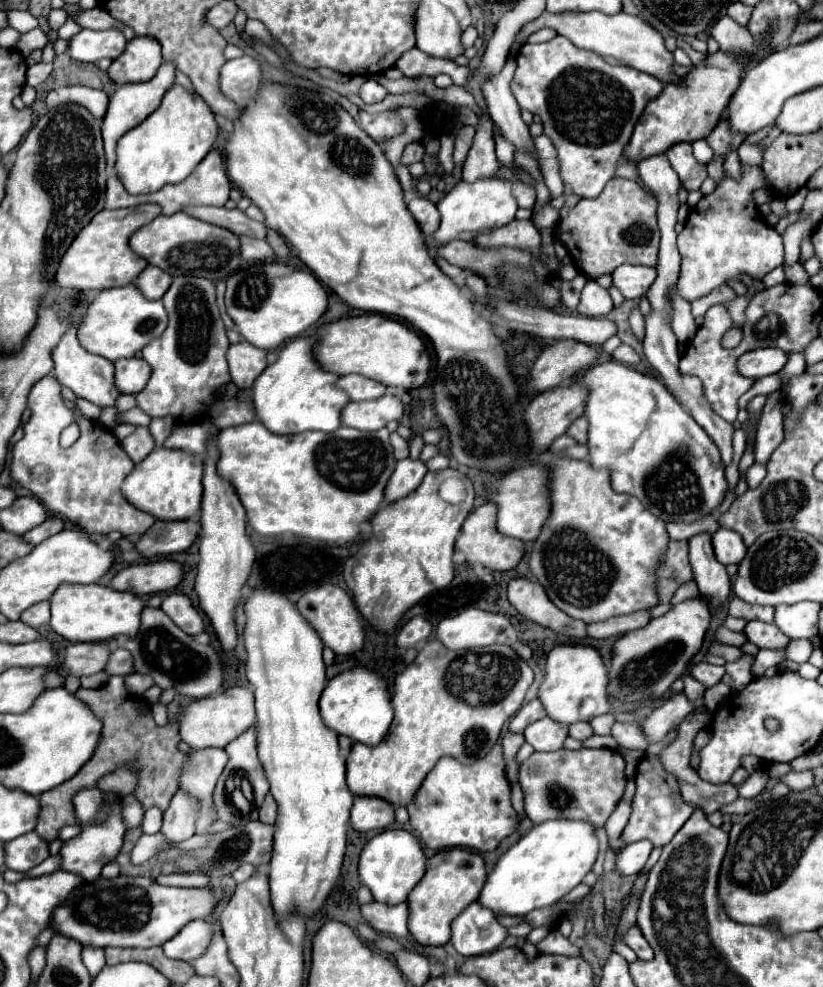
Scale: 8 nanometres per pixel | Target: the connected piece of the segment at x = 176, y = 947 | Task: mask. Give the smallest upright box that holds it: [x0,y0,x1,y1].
[161,920,211,962]

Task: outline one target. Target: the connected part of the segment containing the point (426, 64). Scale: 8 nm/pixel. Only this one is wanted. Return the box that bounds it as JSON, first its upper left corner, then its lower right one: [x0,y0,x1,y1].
[397,48,469,86]

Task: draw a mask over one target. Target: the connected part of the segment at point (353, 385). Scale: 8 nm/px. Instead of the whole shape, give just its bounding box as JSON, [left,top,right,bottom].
[337,374,387,402]

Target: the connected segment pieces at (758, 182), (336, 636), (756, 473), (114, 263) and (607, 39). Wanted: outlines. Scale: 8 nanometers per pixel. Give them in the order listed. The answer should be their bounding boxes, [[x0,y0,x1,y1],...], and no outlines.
[[677,162,783,302],[297,584,365,654],[745,462,767,488],[53,204,161,290],[513,12,683,84]]

